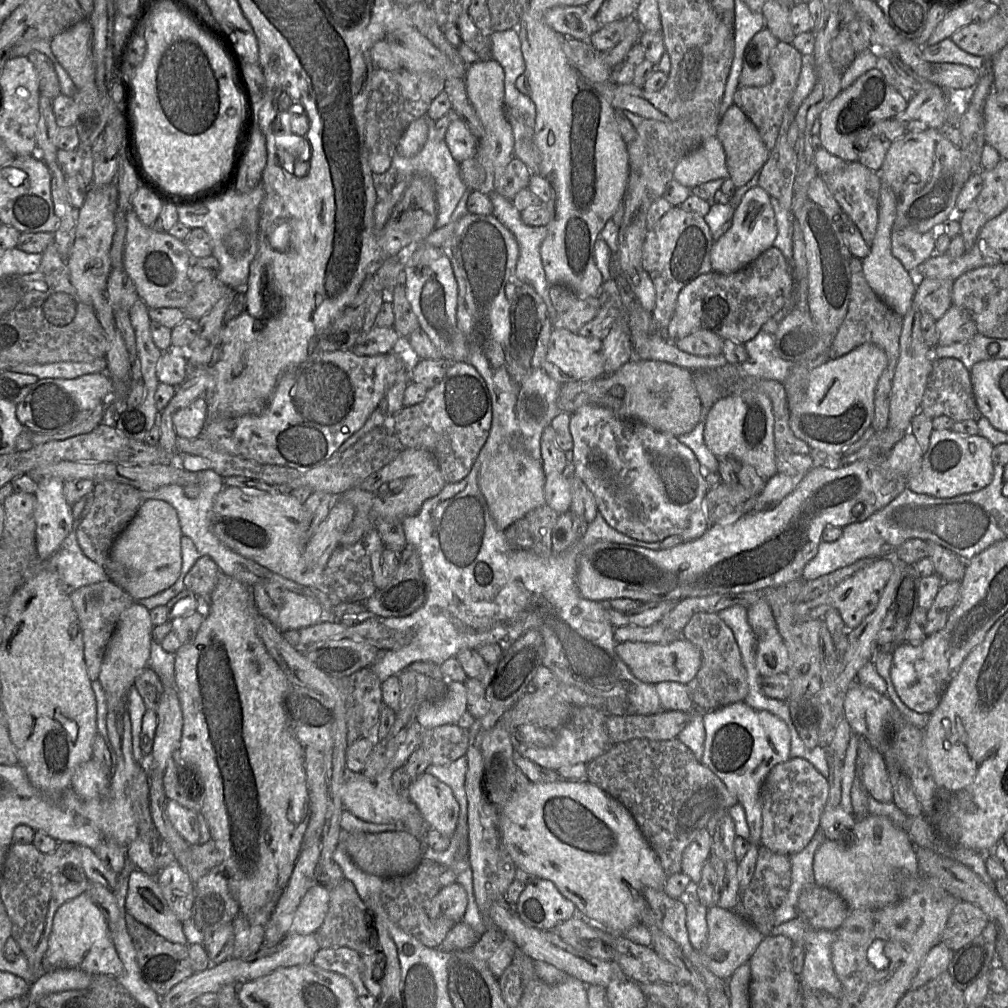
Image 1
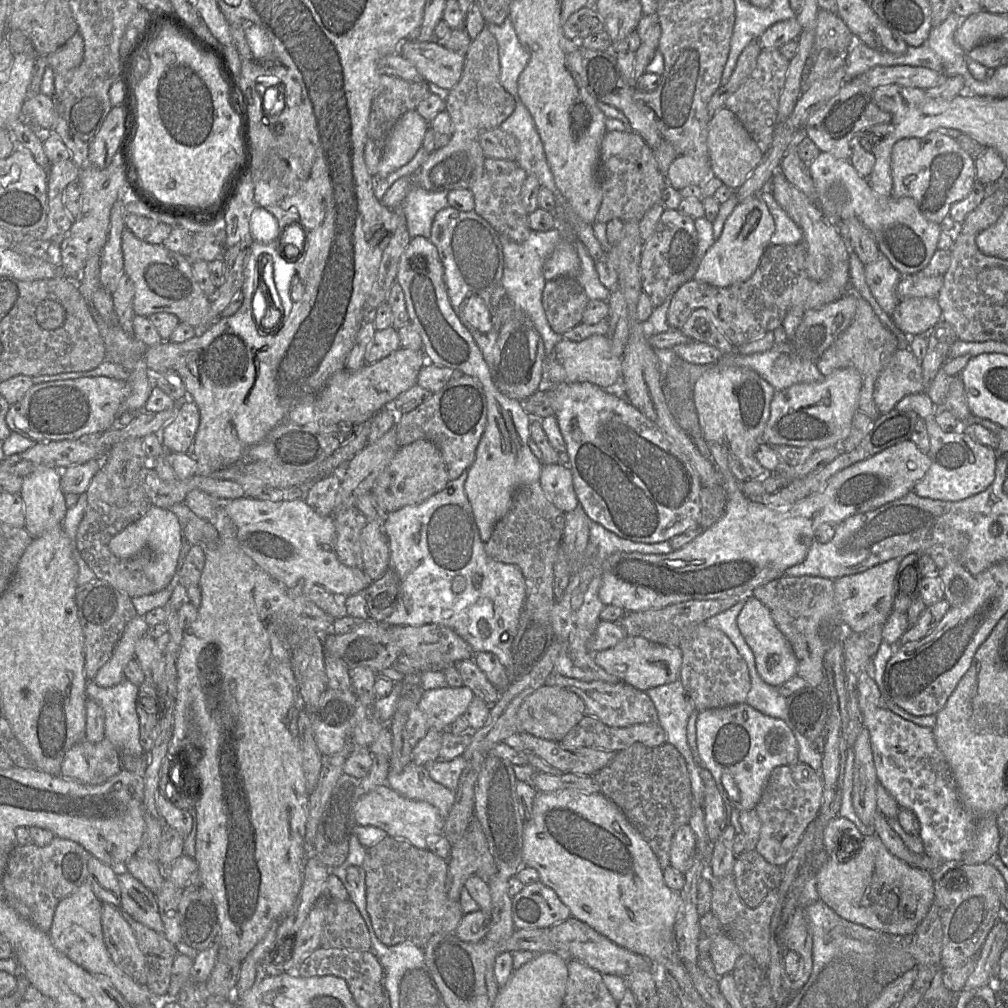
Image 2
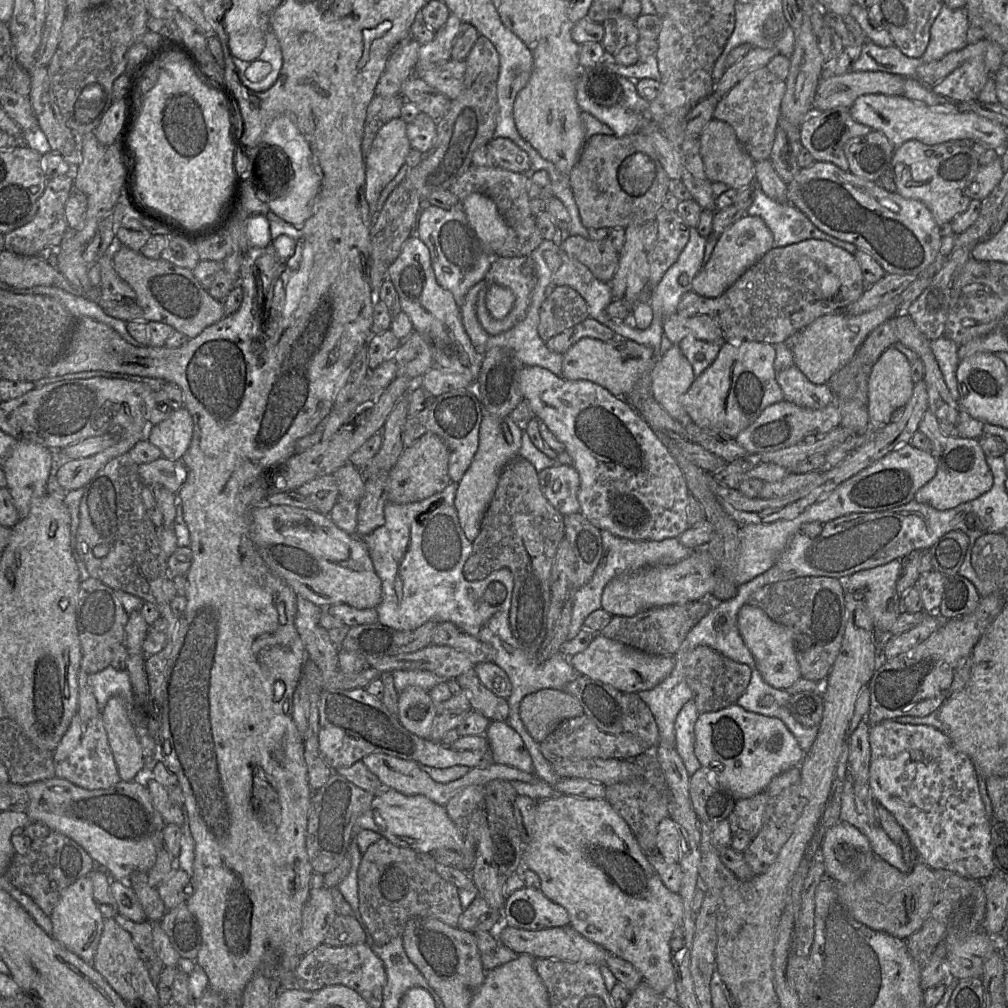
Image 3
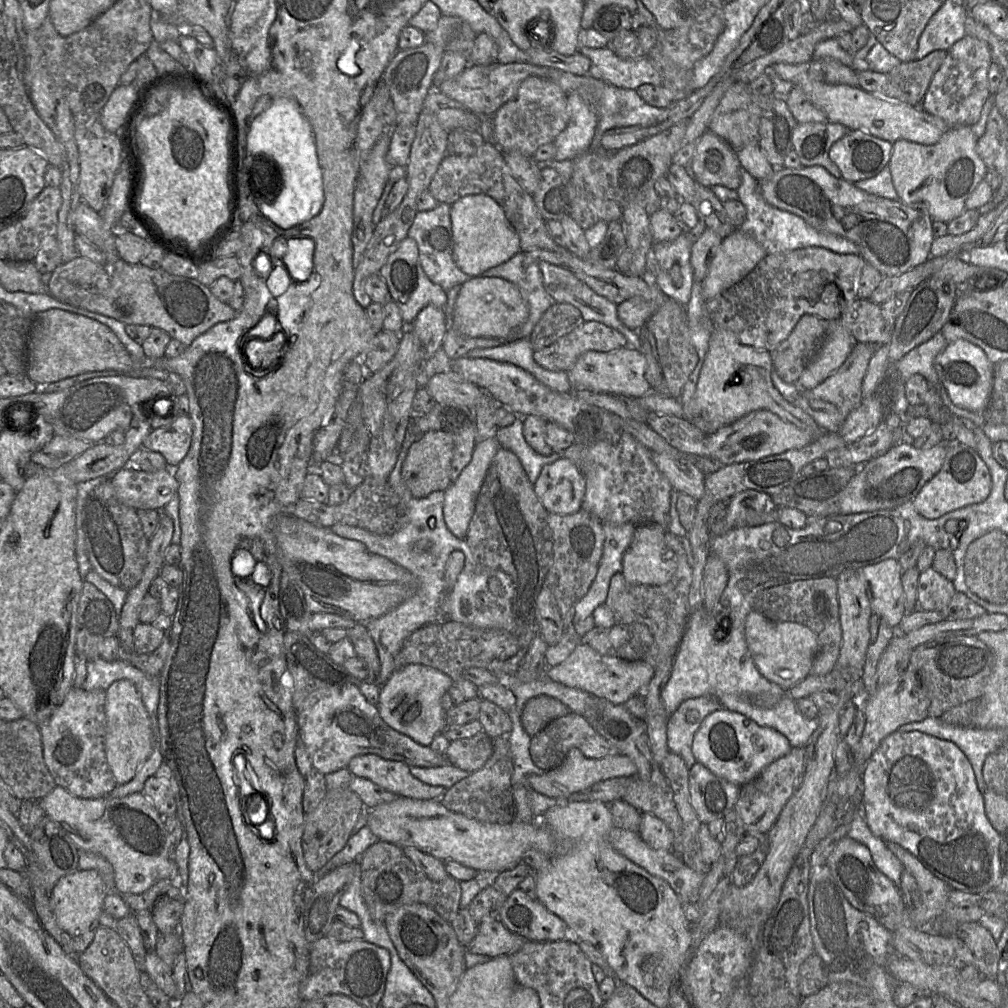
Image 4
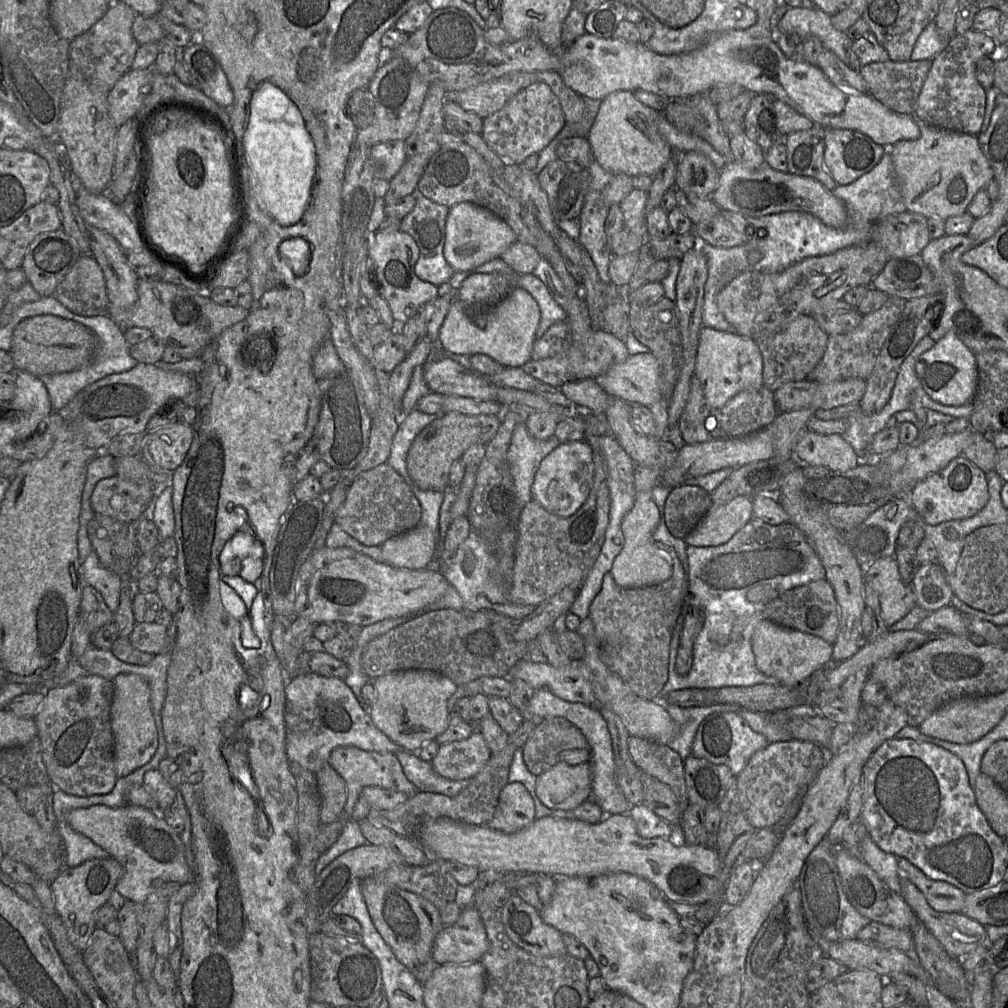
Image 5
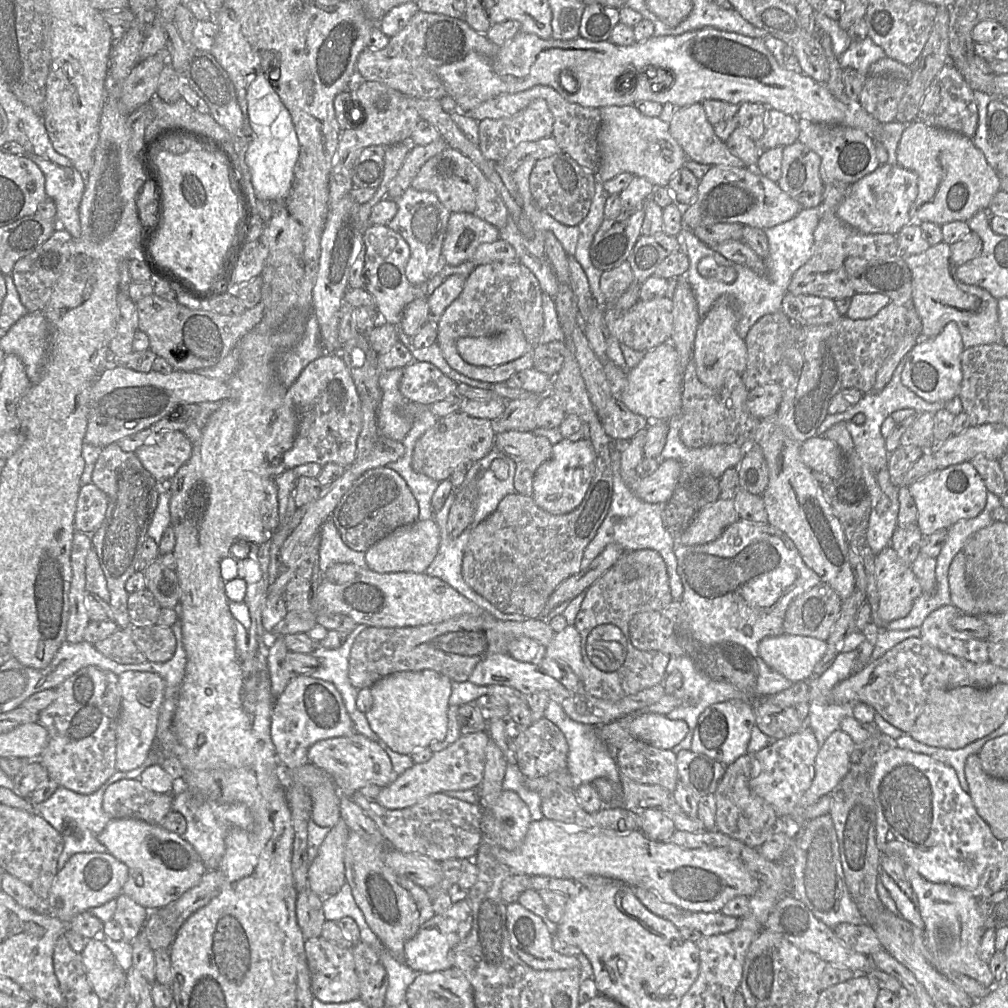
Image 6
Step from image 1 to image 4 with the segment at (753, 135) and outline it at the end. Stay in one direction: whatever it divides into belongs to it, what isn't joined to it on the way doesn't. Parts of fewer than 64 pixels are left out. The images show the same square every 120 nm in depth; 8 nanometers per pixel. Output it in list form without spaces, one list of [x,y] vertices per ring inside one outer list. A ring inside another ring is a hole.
[[[709,130],[697,140],[688,170],[697,183],[706,187],[721,185],[736,190],[741,184],[742,167],[736,151]]]

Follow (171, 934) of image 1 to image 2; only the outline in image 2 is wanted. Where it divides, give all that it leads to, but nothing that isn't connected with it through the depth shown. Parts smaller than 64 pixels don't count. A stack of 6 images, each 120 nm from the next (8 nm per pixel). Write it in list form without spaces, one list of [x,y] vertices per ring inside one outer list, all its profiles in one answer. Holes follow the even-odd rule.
[[[123,868],[118,869],[118,883],[121,890],[121,909],[139,923],[163,934],[164,925],[156,895]]]

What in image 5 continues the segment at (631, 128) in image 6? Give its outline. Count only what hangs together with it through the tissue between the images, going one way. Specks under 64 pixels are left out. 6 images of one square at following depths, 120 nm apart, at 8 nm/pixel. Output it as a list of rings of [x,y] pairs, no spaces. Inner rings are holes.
[[[615,91],[604,98],[587,139],[593,158],[612,174],[654,177],[674,155],[658,130],[660,113],[641,103],[631,91]]]

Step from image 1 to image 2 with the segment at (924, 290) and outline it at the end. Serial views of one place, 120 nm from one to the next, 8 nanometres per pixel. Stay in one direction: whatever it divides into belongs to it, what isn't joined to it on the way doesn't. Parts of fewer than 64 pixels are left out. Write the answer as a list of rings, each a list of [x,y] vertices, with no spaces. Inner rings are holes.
[[[937,297],[908,298],[899,302],[890,317],[894,325],[911,338],[930,331],[942,319],[941,314]]]

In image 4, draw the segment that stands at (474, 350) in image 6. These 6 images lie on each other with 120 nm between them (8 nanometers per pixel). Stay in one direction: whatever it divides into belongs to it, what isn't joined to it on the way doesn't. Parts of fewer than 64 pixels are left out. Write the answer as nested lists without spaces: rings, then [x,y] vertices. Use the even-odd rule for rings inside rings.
[[[472,277],[462,284],[450,320],[450,328],[470,338],[517,338],[520,326],[527,320],[529,309],[519,288],[498,277]]]

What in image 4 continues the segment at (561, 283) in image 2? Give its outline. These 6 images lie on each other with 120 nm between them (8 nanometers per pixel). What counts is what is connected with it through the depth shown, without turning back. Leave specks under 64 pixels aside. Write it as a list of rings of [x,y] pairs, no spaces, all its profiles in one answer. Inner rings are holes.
[[[554,303],[534,326],[529,341],[532,349],[539,351],[573,331],[584,322],[581,312],[568,303]]]

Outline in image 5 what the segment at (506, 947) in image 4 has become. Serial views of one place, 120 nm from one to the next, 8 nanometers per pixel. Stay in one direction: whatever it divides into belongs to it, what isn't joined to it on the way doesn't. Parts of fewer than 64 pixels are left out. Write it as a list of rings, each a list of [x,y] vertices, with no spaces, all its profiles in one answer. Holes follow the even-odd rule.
[[[474,906],[462,908],[458,920],[436,935],[432,957],[439,965],[480,961],[489,949],[482,919]]]

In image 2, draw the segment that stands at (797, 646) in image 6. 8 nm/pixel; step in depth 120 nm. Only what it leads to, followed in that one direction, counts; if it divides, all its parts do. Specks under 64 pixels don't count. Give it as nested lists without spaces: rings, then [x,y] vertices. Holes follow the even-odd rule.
[[[750,596],[737,617],[738,628],[751,648],[756,669],[767,684],[778,687],[797,675],[797,658],[789,641],[777,628],[769,609],[757,598]]]

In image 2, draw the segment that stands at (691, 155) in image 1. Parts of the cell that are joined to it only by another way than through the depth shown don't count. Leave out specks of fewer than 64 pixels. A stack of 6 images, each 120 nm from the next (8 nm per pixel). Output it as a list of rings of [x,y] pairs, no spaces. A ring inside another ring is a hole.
[[[678,156],[671,164],[667,183],[680,190],[689,185],[701,186],[712,176],[709,157]]]

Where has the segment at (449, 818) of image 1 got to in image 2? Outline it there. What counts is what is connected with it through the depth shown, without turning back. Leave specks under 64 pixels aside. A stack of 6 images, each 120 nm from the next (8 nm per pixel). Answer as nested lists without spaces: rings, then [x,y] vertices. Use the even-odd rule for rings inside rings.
[[[413,762],[400,773],[393,773],[390,767],[386,784],[407,799],[431,804],[444,820],[455,802],[456,792],[433,781],[424,766]]]

